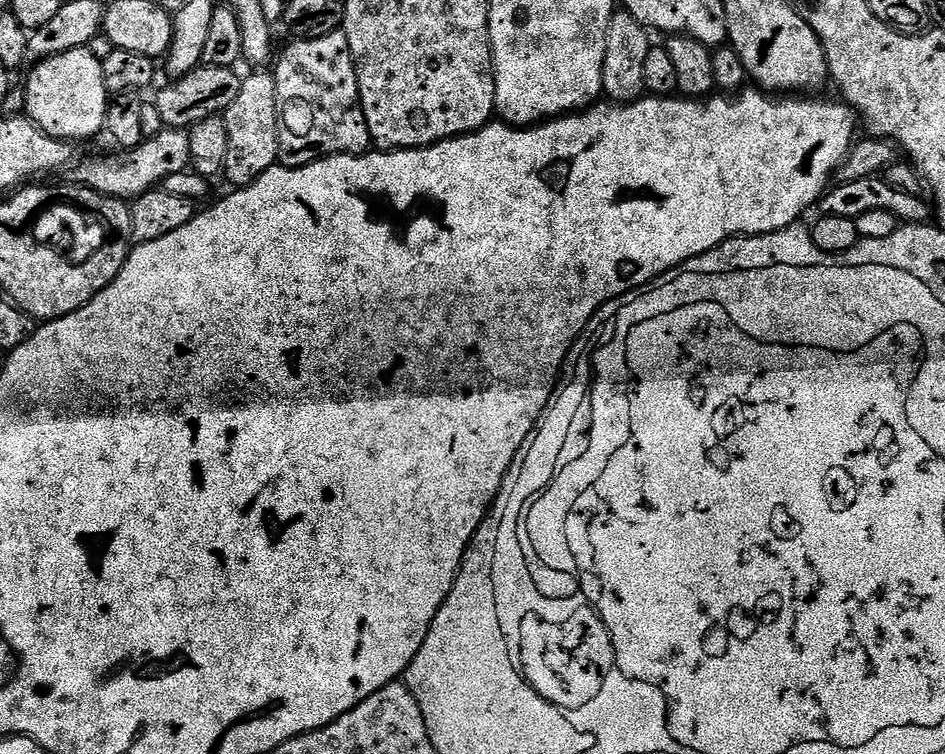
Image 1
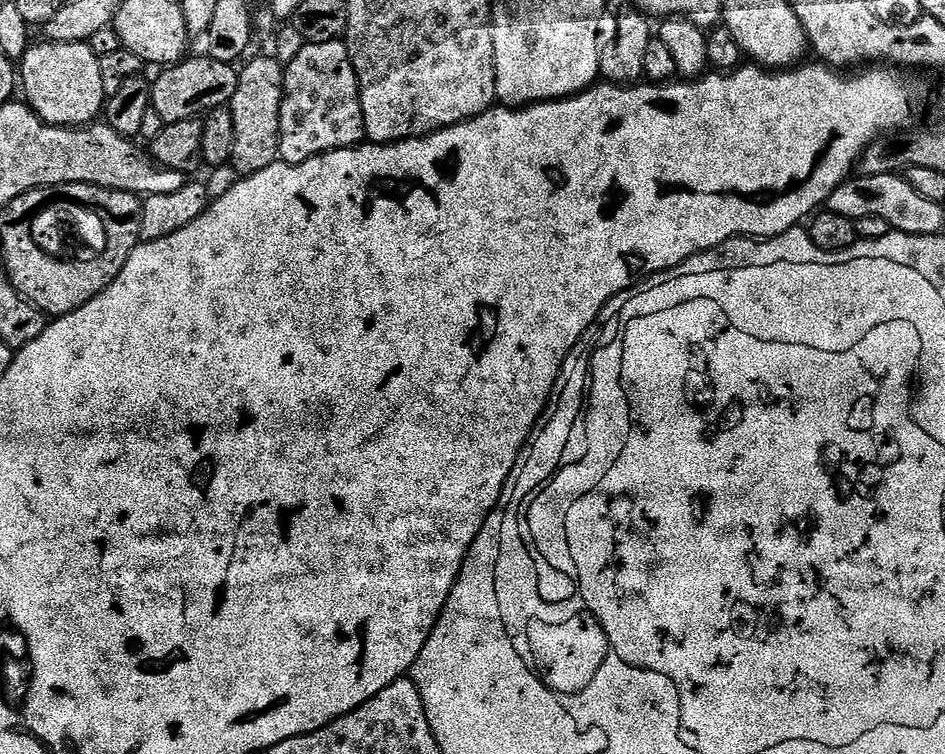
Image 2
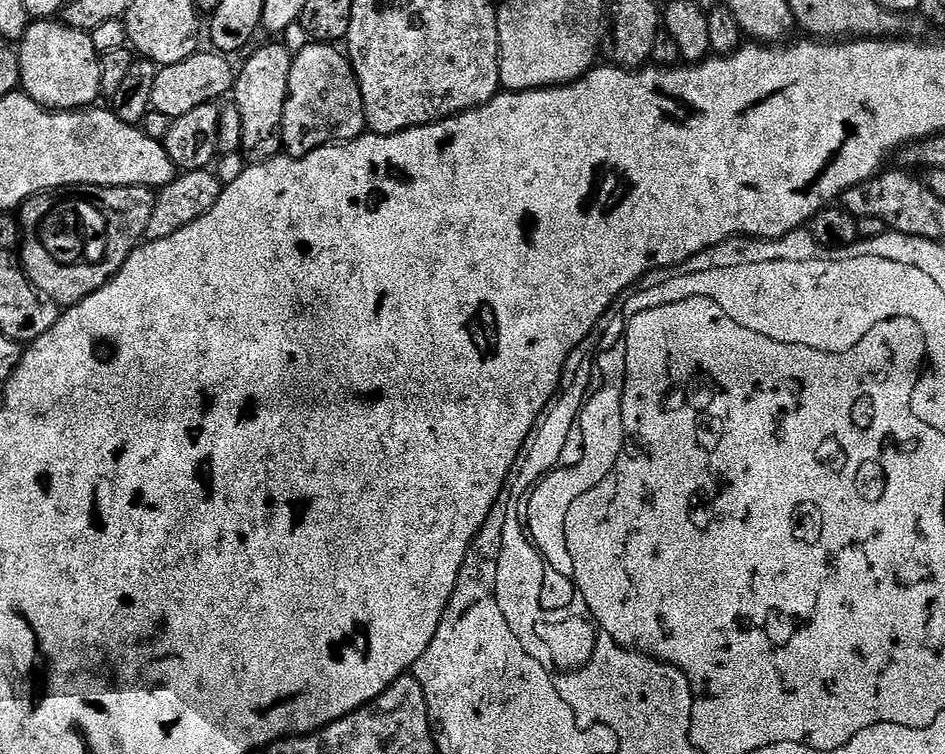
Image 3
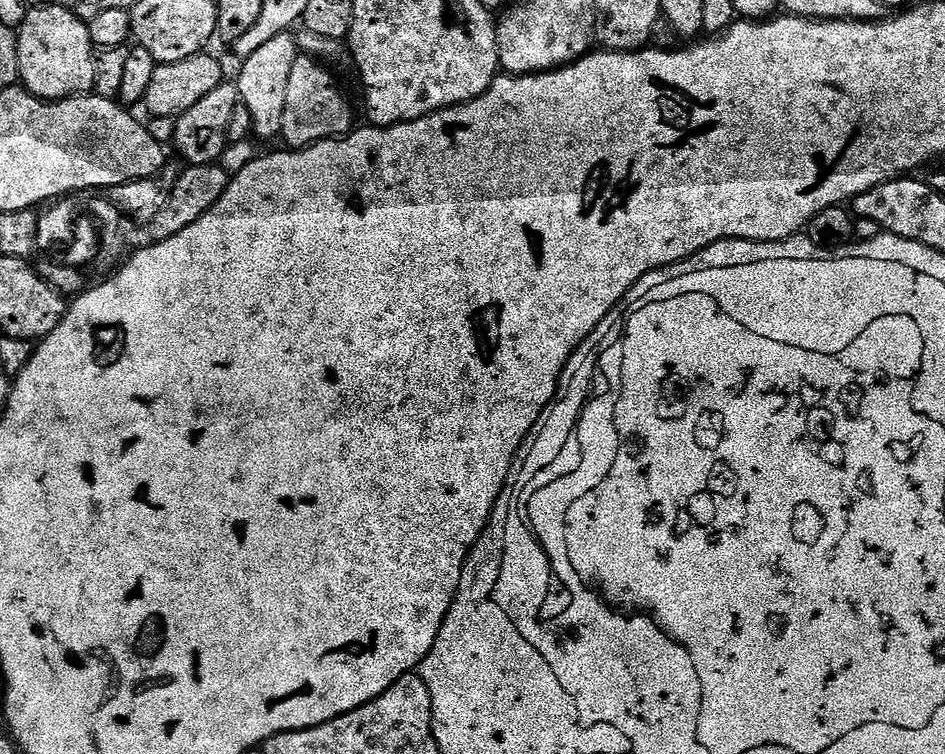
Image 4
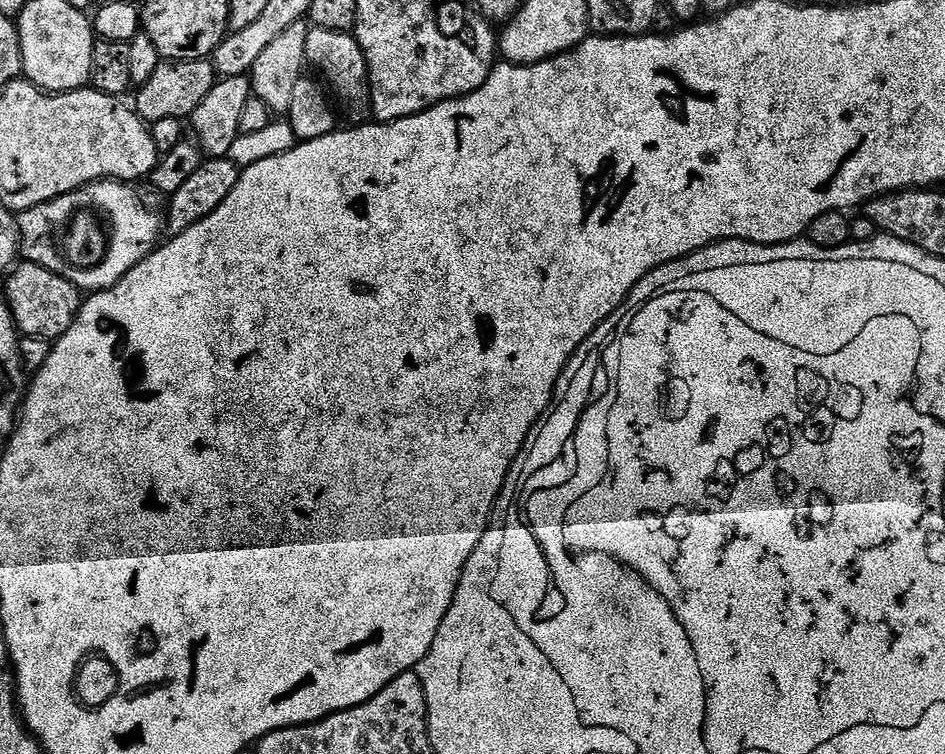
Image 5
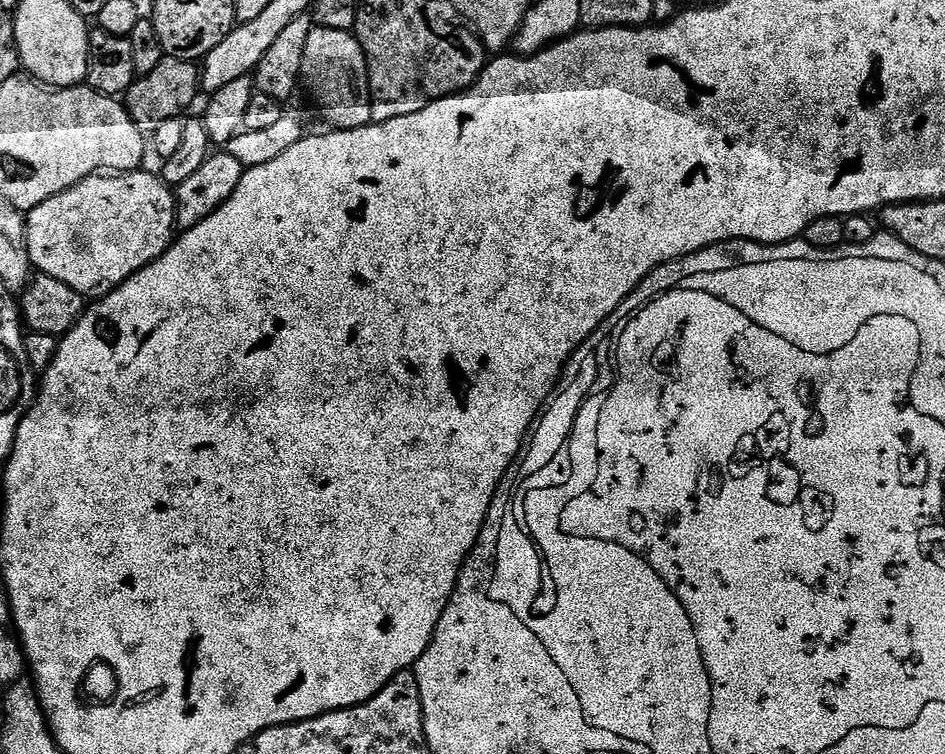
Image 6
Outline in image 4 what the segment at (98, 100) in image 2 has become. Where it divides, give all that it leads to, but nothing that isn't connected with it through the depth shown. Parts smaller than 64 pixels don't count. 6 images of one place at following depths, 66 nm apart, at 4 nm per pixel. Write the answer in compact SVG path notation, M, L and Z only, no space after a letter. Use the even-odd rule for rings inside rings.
M40 4L29 7L16 37L19 83L40 100L69 100L94 89L94 45L87 23L71 7Z

